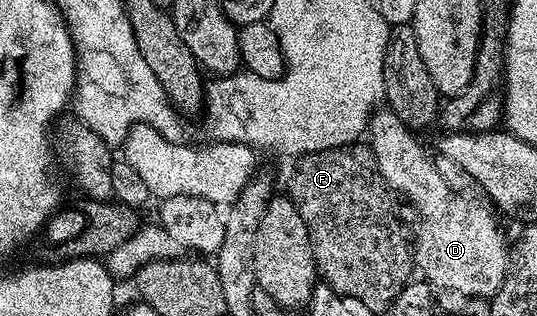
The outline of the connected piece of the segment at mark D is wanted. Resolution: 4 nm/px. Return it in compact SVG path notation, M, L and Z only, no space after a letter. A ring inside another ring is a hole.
M377 109L366 134L372 137L370 153L380 157L381 170L388 180L412 194L425 218L418 247L425 268L423 281L436 290L449 290L464 298L491 299L508 275L510 261L510 242L504 239L500 222L492 215L493 207L483 206L478 199L467 198L464 192L452 187L441 176L439 166L432 169L426 159L429 151L393 109Z

